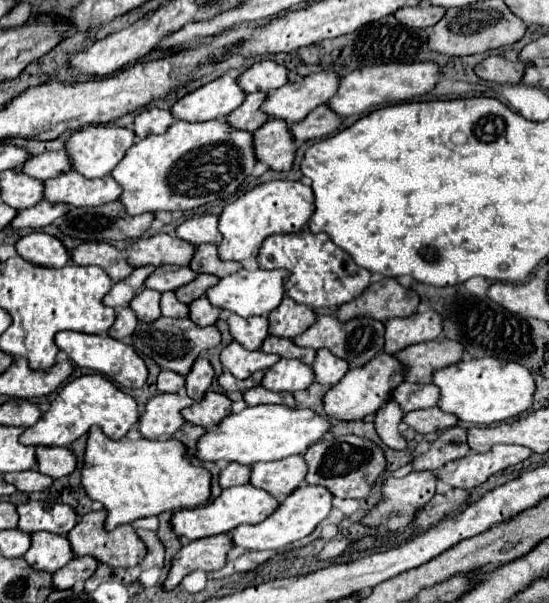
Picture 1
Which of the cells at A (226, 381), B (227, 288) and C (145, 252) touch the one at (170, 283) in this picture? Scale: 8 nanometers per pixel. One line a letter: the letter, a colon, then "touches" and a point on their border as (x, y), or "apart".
A: apart
B: apart
C: touches (172, 265)

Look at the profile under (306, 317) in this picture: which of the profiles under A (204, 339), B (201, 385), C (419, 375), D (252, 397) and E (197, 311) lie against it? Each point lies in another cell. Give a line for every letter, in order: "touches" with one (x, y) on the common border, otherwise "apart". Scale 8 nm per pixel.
A: apart
B: apart
C: apart
D: apart
E: apart

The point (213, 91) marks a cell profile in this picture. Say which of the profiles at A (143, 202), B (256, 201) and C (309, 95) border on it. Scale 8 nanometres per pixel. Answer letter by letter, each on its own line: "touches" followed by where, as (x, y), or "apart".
A: touches (200, 121)
B: apart
C: apart

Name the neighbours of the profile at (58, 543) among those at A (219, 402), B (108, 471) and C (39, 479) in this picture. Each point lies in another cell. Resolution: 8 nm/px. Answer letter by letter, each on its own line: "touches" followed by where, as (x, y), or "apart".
A: apart
B: apart
C: apart

